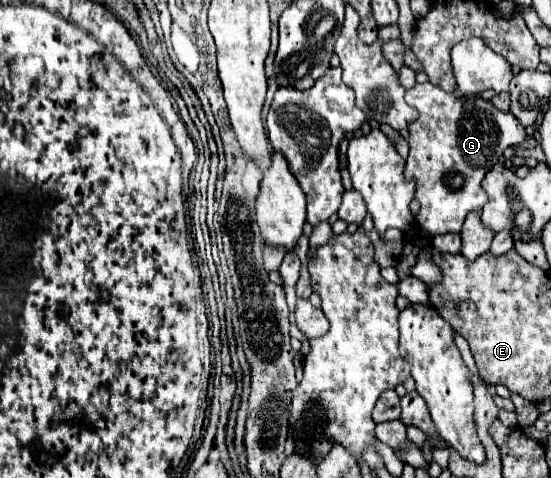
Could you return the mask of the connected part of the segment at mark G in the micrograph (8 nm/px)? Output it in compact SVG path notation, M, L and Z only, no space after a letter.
M417 83L405 93L405 101L419 111L419 119L409 125L409 157L405 165L405 179L415 181L415 199L421 205L413 215L415 223L431 237L461 233L465 215L483 209L487 203L481 187L487 171L507 147L525 141L525 129L519 119L509 115L509 111L497 109L491 101L479 95L465 97L463 101L433 83Z

